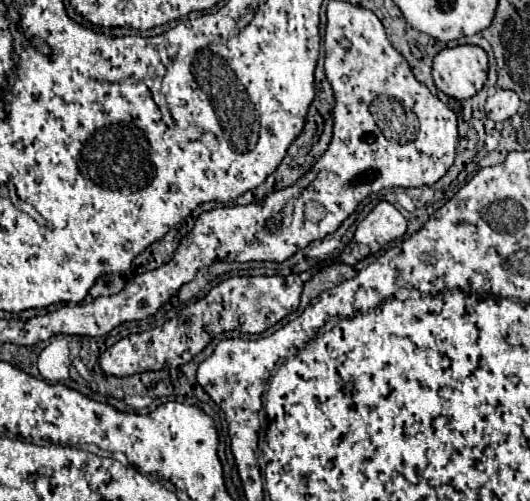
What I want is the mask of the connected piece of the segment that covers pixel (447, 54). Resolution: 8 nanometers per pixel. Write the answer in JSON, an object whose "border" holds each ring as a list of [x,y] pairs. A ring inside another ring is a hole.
{"border":[[[480,46],[444,48],[434,58],[432,76],[446,96],[468,100],[486,84],[488,56]]]}

